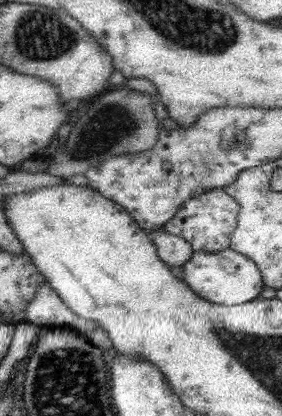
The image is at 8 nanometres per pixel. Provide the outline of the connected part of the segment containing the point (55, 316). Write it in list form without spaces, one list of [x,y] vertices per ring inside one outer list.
[[[47,282],[43,283],[24,310],[24,320],[38,327],[59,327],[89,334],[99,325],[73,314]]]

